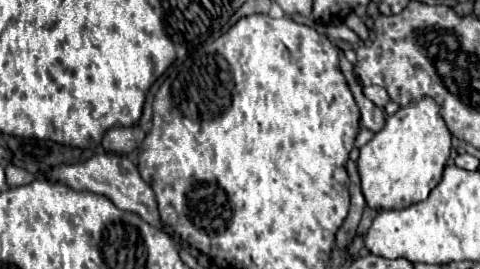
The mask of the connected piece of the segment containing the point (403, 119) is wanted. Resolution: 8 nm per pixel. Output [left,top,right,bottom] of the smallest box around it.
[358,98,452,212]

